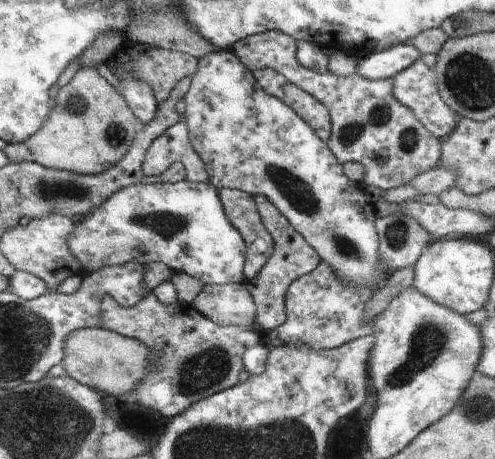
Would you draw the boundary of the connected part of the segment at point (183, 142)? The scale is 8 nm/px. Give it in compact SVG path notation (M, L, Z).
M183 121L172 125L153 141L142 163L142 170L146 177L155 177L176 162L184 165L188 182L207 182L209 179L200 157L188 141Z

